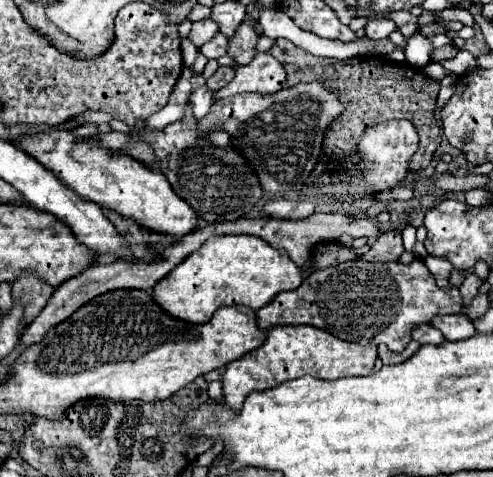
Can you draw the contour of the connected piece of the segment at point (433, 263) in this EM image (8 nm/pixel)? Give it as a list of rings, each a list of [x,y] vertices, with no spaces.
[[[430,255],[424,259],[424,263],[426,263],[426,267],[430,269],[430,273],[434,275],[436,285],[438,285],[438,287],[448,287],[448,275],[450,275],[450,271],[452,271],[452,265],[450,265],[446,259],[430,257]]]

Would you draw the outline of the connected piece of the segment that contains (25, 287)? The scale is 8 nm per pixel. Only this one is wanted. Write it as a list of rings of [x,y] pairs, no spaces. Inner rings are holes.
[[[22,273],[14,285],[12,285],[12,299],[16,301],[24,301],[26,309],[24,309],[24,323],[32,323],[36,319],[36,315],[46,307],[50,295],[52,295],[54,287],[44,283],[40,277],[36,277],[34,273]]]

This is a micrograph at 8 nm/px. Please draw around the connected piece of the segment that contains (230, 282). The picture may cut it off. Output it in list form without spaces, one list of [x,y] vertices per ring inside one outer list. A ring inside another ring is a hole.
[[[214,235],[198,251],[188,255],[154,287],[154,297],[174,317],[190,323],[204,323],[218,307],[246,305],[260,309],[276,293],[296,289],[302,283],[302,269],[256,235]]]

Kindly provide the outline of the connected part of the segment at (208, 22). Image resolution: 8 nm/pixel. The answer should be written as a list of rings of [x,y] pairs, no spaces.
[[[202,19],[202,21],[192,23],[192,31],[190,31],[188,37],[192,39],[192,43],[194,43],[196,47],[202,47],[202,45],[208,43],[216,33],[218,33],[216,21],[212,21],[212,19]]]

